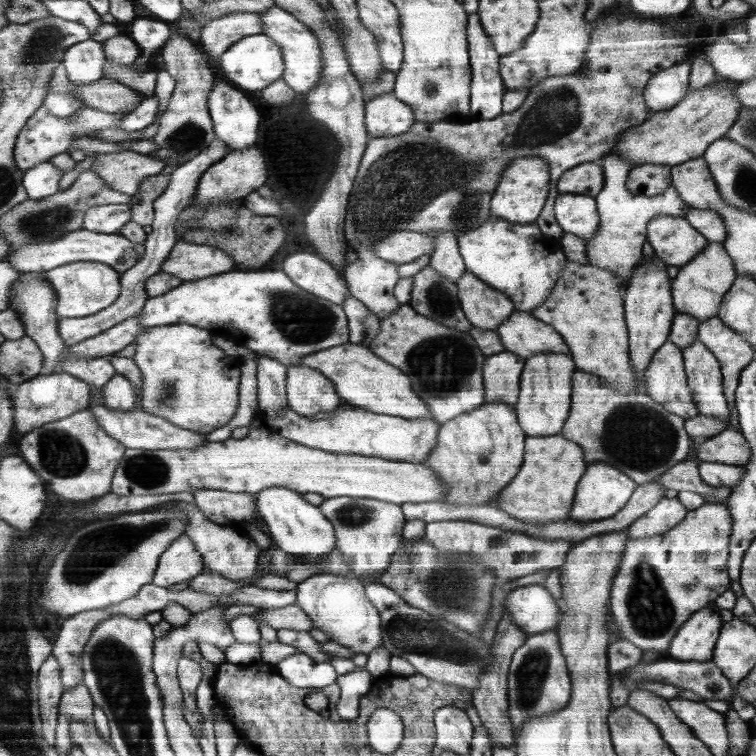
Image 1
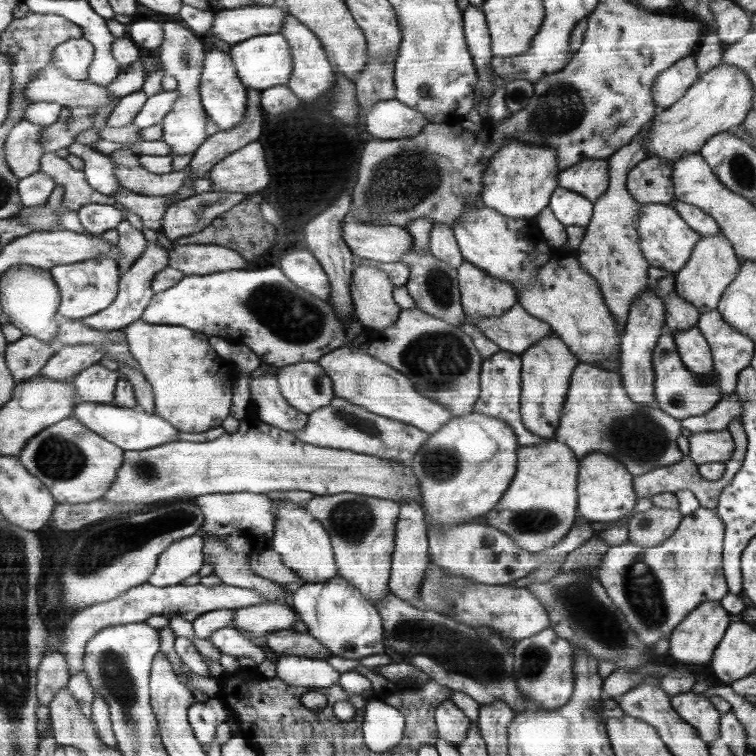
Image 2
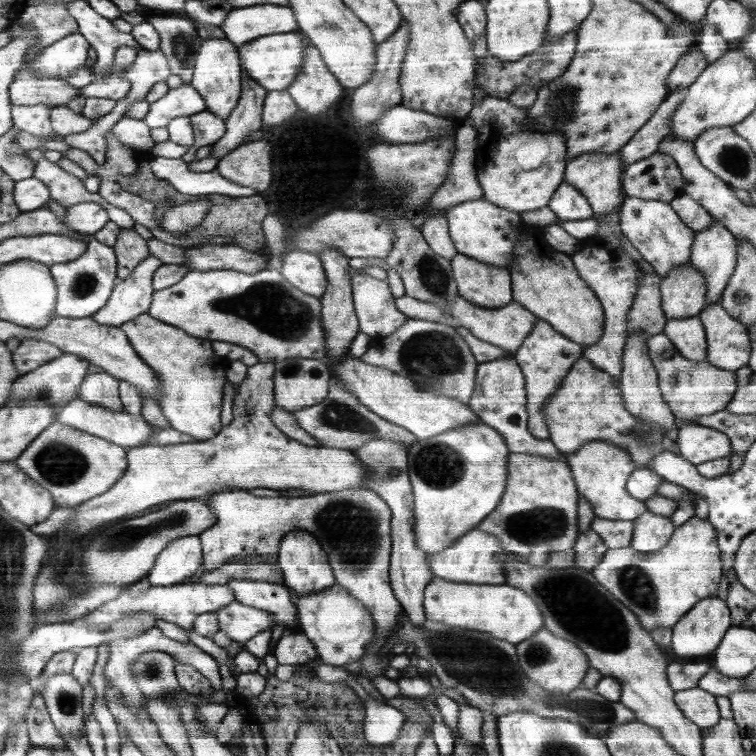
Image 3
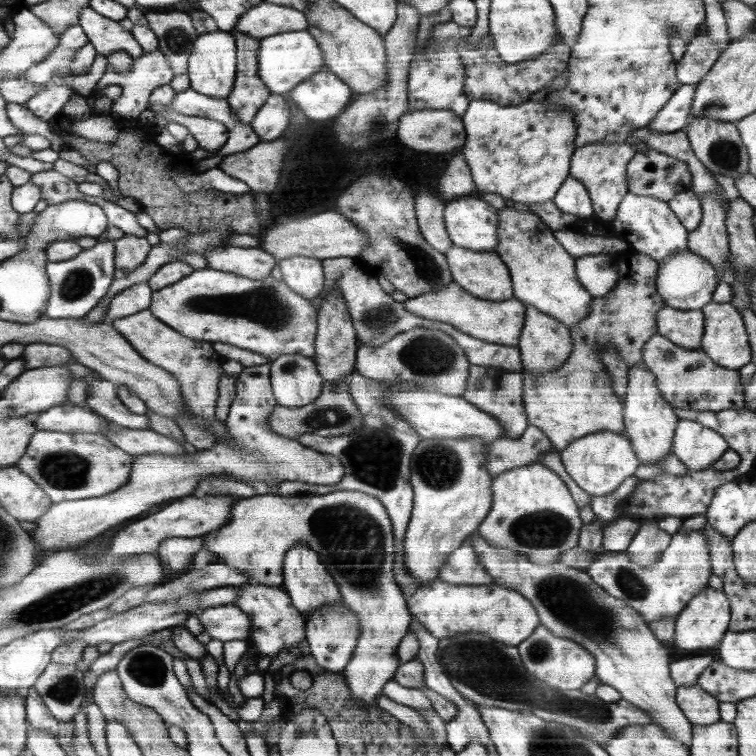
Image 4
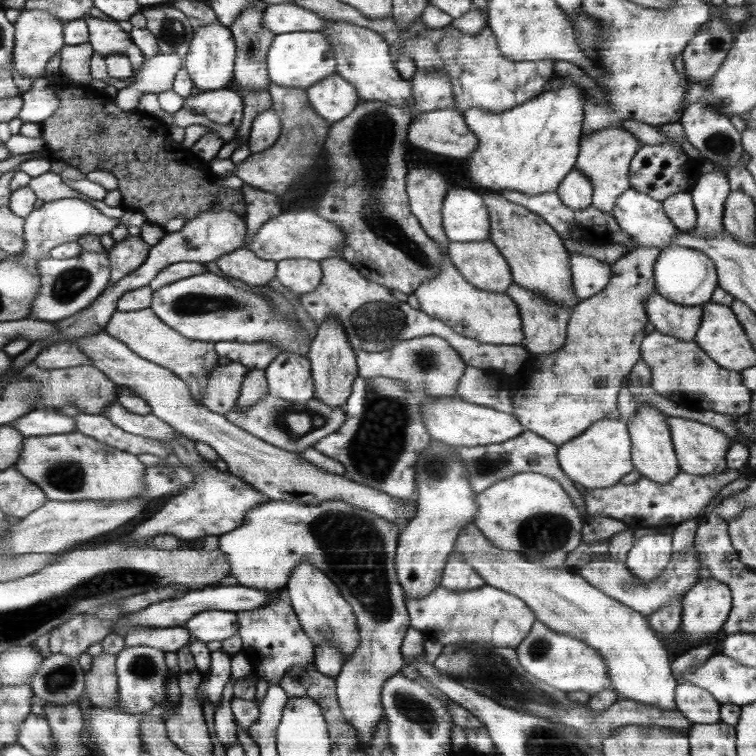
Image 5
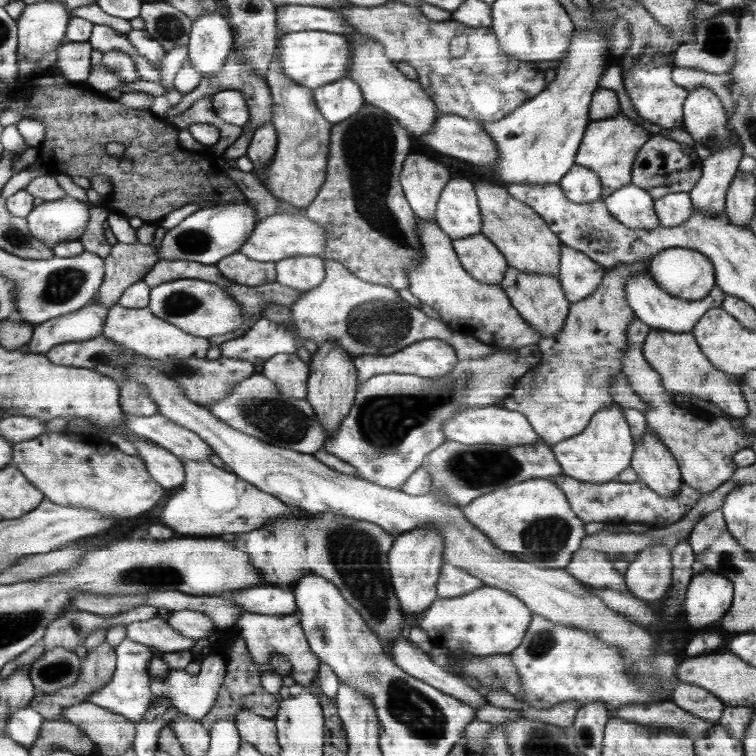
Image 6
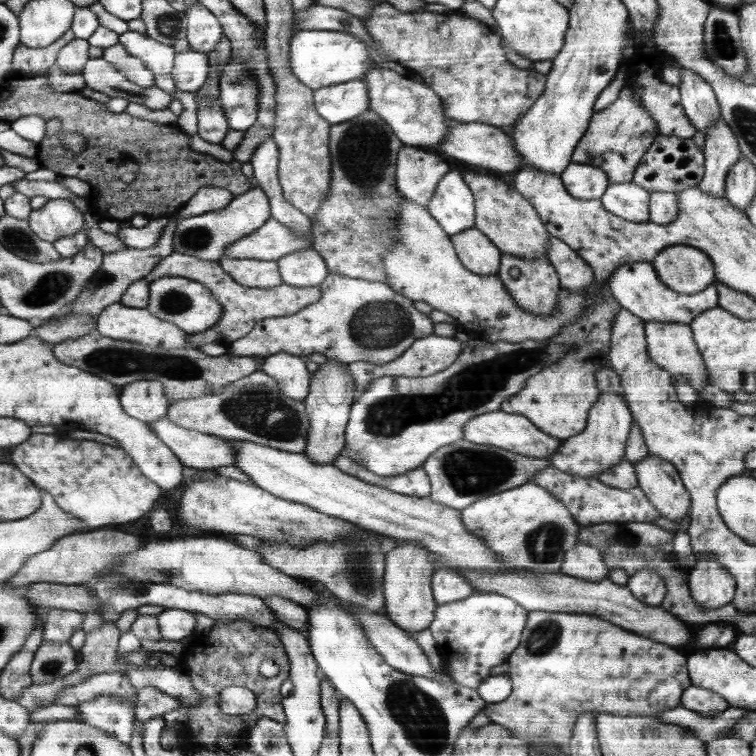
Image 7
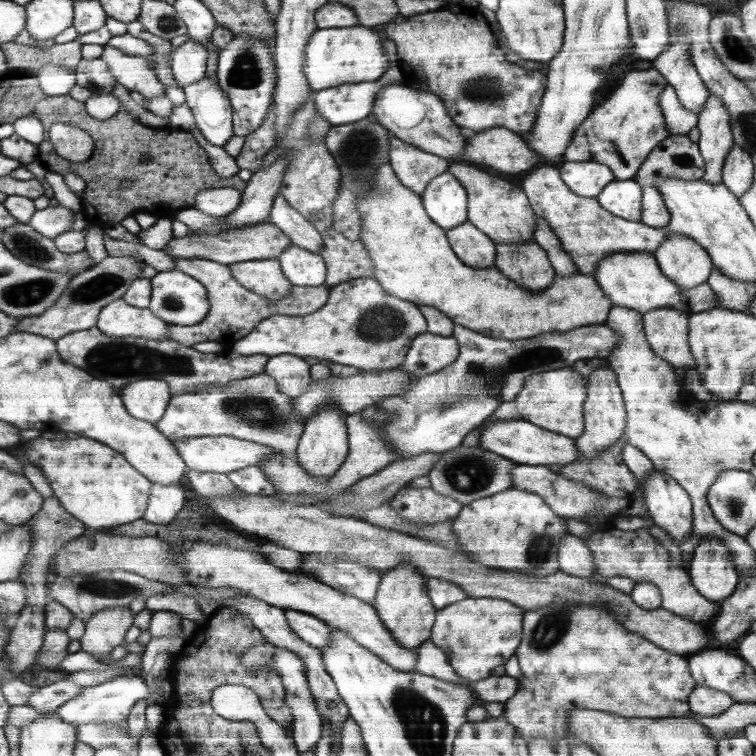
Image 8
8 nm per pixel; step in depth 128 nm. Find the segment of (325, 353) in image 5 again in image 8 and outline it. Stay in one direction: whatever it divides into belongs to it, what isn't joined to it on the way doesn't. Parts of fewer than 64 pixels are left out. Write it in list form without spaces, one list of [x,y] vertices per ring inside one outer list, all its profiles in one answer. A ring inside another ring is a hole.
[[[325,406],[319,410],[308,423],[305,423],[304,434],[295,452],[298,464],[312,473],[313,476],[332,476],[340,470],[348,452],[346,438],[346,420],[349,414],[342,408]]]

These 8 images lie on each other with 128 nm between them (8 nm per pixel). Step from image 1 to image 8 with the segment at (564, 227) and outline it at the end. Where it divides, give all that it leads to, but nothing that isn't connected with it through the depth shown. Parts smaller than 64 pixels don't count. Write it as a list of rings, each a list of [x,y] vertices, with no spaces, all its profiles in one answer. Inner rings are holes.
[[[562,162],[560,174],[563,183],[576,194],[597,198],[616,178],[609,165],[599,162]]]

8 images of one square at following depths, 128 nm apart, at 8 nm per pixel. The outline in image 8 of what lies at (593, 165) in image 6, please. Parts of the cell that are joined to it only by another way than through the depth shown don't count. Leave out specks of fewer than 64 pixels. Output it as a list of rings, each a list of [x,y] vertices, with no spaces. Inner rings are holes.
[[[653,66],[645,70],[628,70],[612,87],[602,104],[573,131],[564,159],[568,162],[599,162],[609,165],[618,181],[634,178],[637,169],[657,144],[668,138],[660,98],[668,81]]]

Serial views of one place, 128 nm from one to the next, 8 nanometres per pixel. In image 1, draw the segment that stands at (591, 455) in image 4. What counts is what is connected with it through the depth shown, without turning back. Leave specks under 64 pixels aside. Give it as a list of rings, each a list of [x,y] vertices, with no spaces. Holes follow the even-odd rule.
[[[588,463],[587,471],[578,483],[577,496],[574,499],[572,511],[569,513],[569,519],[582,523],[611,519],[629,502],[638,485],[637,481],[626,476],[626,473],[614,468],[613,465]]]

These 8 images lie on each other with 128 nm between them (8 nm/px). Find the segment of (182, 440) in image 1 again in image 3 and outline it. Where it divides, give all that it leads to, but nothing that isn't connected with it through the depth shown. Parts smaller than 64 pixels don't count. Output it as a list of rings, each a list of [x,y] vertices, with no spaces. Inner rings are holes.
[[[81,398],[69,401],[65,407],[62,407],[58,413],[57,422],[69,424],[86,432],[92,432],[98,436],[105,437],[106,440],[122,445],[126,449],[142,446],[141,442],[145,442],[146,439],[149,440],[149,436],[154,431],[160,429],[146,422],[141,415],[136,416],[124,410],[114,412],[105,406],[92,404]]]

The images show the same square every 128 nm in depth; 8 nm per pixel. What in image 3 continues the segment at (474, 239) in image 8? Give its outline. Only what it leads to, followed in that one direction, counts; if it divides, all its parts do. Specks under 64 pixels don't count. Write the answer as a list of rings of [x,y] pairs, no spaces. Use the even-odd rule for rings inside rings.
[[[462,254],[452,259],[453,276],[460,296],[480,308],[502,308],[513,303],[512,274]]]

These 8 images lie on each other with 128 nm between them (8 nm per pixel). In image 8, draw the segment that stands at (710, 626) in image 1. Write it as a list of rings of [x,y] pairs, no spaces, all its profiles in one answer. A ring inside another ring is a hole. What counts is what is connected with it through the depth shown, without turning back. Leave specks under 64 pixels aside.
[[[717,538],[700,541],[686,569],[694,588],[715,603],[728,599],[740,583],[733,553]]]

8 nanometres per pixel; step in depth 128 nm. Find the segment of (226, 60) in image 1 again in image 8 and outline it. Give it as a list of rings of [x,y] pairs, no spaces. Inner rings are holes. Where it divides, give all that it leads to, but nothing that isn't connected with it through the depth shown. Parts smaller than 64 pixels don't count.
[[[358,24],[346,28],[317,29],[305,50],[305,75],[315,91],[378,80],[388,68],[388,56],[382,50],[382,40],[373,27]]]

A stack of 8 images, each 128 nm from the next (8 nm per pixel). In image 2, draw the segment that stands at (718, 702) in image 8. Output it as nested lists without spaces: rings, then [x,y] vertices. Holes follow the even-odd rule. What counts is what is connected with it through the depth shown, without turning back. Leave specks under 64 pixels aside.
[[[690,690],[674,695],[671,698],[671,703],[682,720],[697,730],[701,740],[714,742],[716,738],[720,738],[720,718],[722,715],[708,695]]]

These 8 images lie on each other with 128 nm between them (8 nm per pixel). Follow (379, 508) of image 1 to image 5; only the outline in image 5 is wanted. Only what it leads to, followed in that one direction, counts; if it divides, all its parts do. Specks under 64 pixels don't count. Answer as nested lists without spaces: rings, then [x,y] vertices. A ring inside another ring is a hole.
[[[268,498],[264,504],[259,504],[248,513],[241,527],[219,535],[217,548],[226,556],[230,556],[233,581],[240,585],[265,591],[282,591],[287,586],[294,567],[303,560],[308,560],[325,572],[326,576],[331,577],[341,589],[341,595],[348,599],[357,615],[361,644],[346,660],[336,677],[337,696],[346,718],[353,724],[354,729],[361,733],[362,741],[372,741],[372,736],[385,715],[381,700],[386,680],[404,666],[400,646],[411,622],[409,612],[406,612],[407,602],[404,602],[405,591],[396,573],[396,552],[401,531],[402,528],[396,524],[362,508],[356,508],[348,500],[334,498],[320,504],[300,504]]]

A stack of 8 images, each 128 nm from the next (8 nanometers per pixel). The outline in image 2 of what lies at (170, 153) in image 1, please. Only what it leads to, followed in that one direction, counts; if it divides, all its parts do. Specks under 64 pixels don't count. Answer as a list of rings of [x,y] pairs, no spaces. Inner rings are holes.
[[[162,22],[164,40],[155,52],[158,62],[162,63],[164,75],[172,75],[177,80],[176,90],[179,92],[173,110],[165,116],[162,124],[162,140],[171,148],[172,157],[192,155],[208,138],[206,121],[208,113],[201,100],[201,76],[204,70],[204,46],[188,27],[176,22]]]

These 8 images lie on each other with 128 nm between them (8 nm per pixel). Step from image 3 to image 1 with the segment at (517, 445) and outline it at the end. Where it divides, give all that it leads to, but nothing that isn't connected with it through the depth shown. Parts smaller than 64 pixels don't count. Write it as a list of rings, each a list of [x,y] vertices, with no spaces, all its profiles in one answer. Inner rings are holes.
[[[506,350],[486,358],[485,403],[505,402],[515,408],[524,366],[524,357]]]

